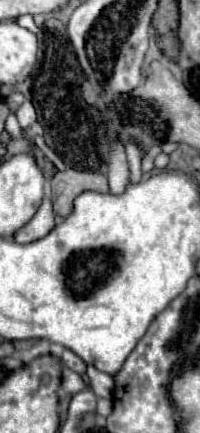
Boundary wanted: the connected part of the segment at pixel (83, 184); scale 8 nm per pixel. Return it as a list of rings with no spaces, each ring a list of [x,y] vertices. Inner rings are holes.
[[[65,169],[55,173],[51,179],[51,199],[55,213],[67,217],[73,211],[73,201],[77,195],[85,191],[97,191],[97,193],[109,193],[107,177],[97,171],[77,171],[77,169]]]

